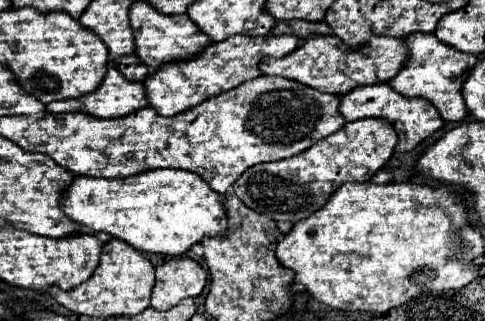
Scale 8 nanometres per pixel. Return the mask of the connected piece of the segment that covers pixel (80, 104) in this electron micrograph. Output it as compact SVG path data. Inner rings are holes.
M108 68L102 84L80 98L56 100L46 104L46 112L86 112L98 118L118 118L128 116L138 108L148 106L144 98L142 82L128 82L116 68Z

